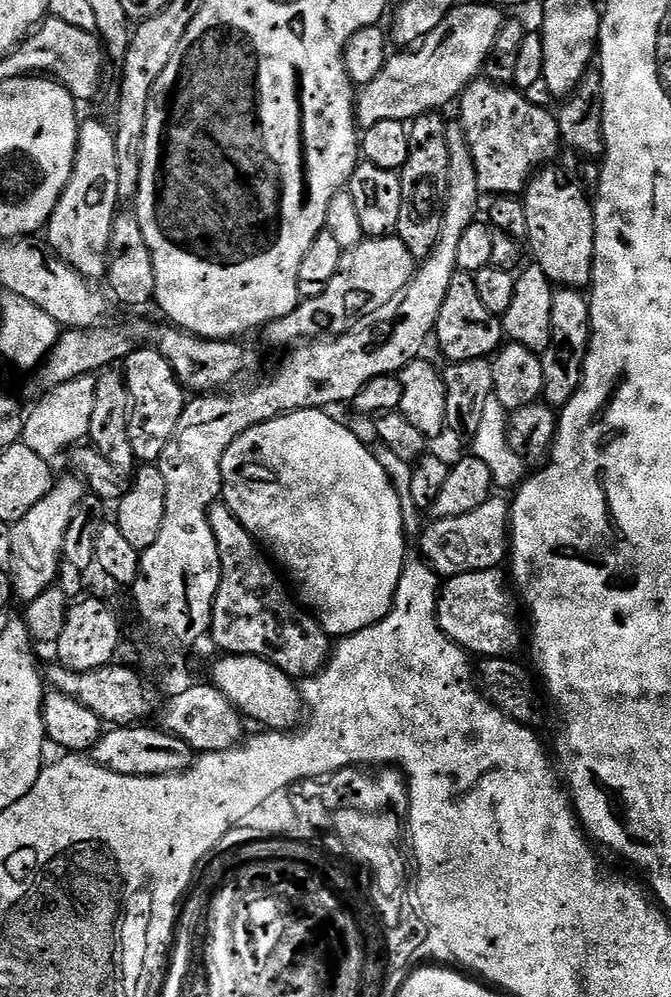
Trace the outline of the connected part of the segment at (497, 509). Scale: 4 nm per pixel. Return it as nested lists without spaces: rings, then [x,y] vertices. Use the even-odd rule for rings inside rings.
[[[500,494],[493,495],[478,510],[470,514],[448,516],[445,520],[432,520],[419,536],[419,555],[431,566],[437,576],[447,578],[458,574],[499,569],[500,563],[510,556],[510,504]]]

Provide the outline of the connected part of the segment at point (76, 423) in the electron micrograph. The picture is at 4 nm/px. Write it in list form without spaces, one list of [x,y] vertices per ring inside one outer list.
[[[96,376],[74,378],[70,382],[62,382],[62,386],[54,386],[43,393],[44,396],[32,409],[27,409],[24,417],[24,434],[22,443],[30,446],[38,458],[49,462],[55,456],[67,453],[77,447],[87,437],[90,430],[90,418],[94,415],[94,390]]]

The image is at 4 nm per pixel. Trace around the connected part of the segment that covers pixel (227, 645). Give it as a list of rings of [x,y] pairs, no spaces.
[[[212,504],[208,521],[210,530],[214,530],[214,542],[218,542],[222,562],[222,578],[212,607],[210,640],[221,648],[221,653],[257,656],[293,678],[307,678],[322,671],[330,655],[330,637],[319,619],[302,610],[289,585],[280,581],[281,573],[274,567],[273,561],[253,540],[252,533],[245,530],[242,522],[238,522],[227,504]]]

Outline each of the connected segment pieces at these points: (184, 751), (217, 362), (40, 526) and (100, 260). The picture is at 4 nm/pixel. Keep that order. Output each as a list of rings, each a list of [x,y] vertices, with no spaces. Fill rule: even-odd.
[[[112,726],[101,735],[98,743],[90,753],[91,759],[101,764],[106,770],[123,776],[173,776],[175,772],[185,772],[194,763],[194,753],[191,746],[182,742],[182,738],[172,736],[169,732],[153,726]]]
[[[164,326],[157,334],[155,343],[160,353],[170,362],[174,374],[185,389],[192,394],[216,394],[227,389],[247,369],[256,364],[255,356],[244,352],[243,343],[232,340],[203,340],[200,336],[193,336],[182,328]],[[225,387],[225,388],[224,388]]]
[[[75,474],[64,476],[53,483],[52,488],[27,512],[17,524],[11,525],[10,531],[10,579],[15,599],[27,602],[38,598],[42,590],[53,587],[57,583],[59,568],[64,555],[62,542],[66,538],[66,526],[70,526],[70,518],[74,510],[82,502],[86,494],[83,480]]]
[[[81,119],[78,146],[70,182],[54,206],[54,214],[46,225],[46,243],[60,259],[89,282],[105,275],[108,267],[110,234],[121,203],[118,194],[116,133],[100,120]]]

